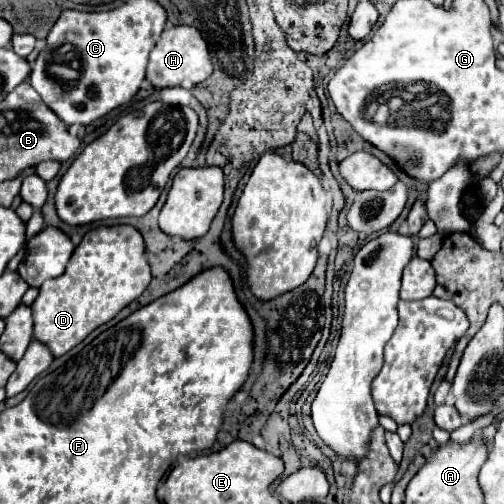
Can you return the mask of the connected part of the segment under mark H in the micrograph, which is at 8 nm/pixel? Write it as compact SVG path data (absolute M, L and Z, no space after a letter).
M177 25L169 27L161 33L157 47L149 55L149 65L147 65L147 81L155 89L165 89L165 87L189 87L205 81L213 73L211 65L211 55L207 49L205 39L195 27L187 25Z

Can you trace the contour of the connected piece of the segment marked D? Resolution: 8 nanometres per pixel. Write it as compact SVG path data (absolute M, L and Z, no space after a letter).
M129 225L87 231L73 251L65 273L41 285L39 295L31 305L33 339L47 345L53 357L61 357L135 301L151 281L151 269L143 247L141 233Z

